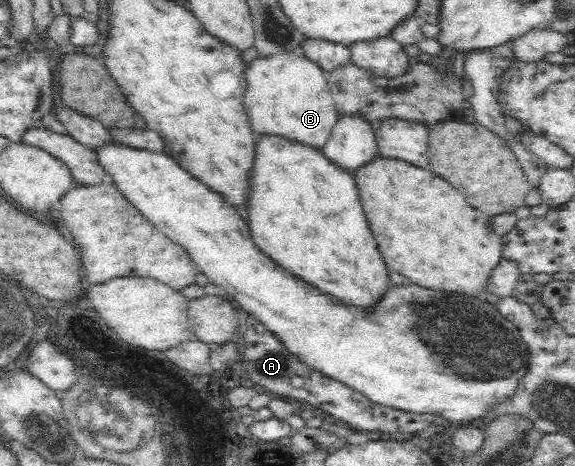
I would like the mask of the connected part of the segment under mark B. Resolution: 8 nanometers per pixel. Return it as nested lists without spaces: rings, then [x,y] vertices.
[[[301,51],[259,55],[245,69],[247,83],[244,107],[254,134],[278,134],[309,146],[321,148],[338,120],[326,71]]]

